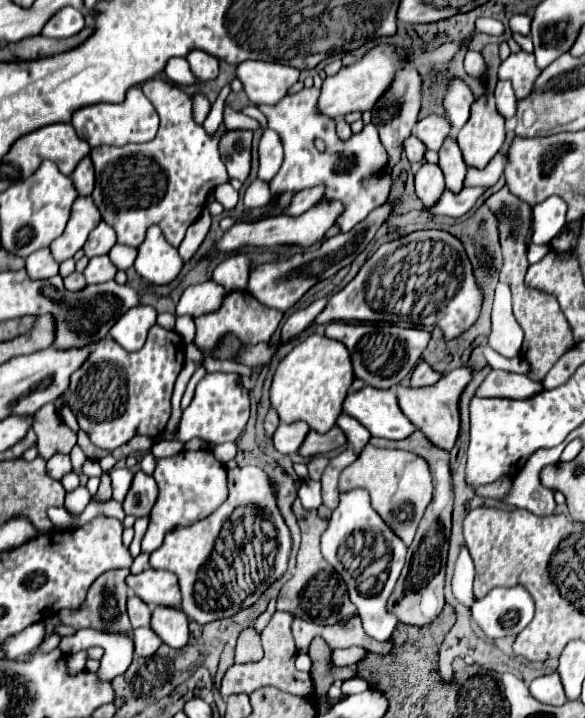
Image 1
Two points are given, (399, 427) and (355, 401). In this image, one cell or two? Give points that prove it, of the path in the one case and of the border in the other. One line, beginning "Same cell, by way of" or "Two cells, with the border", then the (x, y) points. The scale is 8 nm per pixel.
Same cell, by way of (378, 412)

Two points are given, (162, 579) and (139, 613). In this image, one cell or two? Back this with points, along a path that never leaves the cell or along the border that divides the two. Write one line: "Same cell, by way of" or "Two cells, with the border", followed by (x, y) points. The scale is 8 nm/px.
Two cells, with the border (130, 594), (136, 595), (138, 596), (138, 598), (141, 598), (151, 609)

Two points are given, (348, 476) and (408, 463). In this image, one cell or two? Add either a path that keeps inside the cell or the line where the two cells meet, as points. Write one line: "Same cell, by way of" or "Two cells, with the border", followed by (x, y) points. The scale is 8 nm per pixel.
Same cell, by way of (378, 470)

